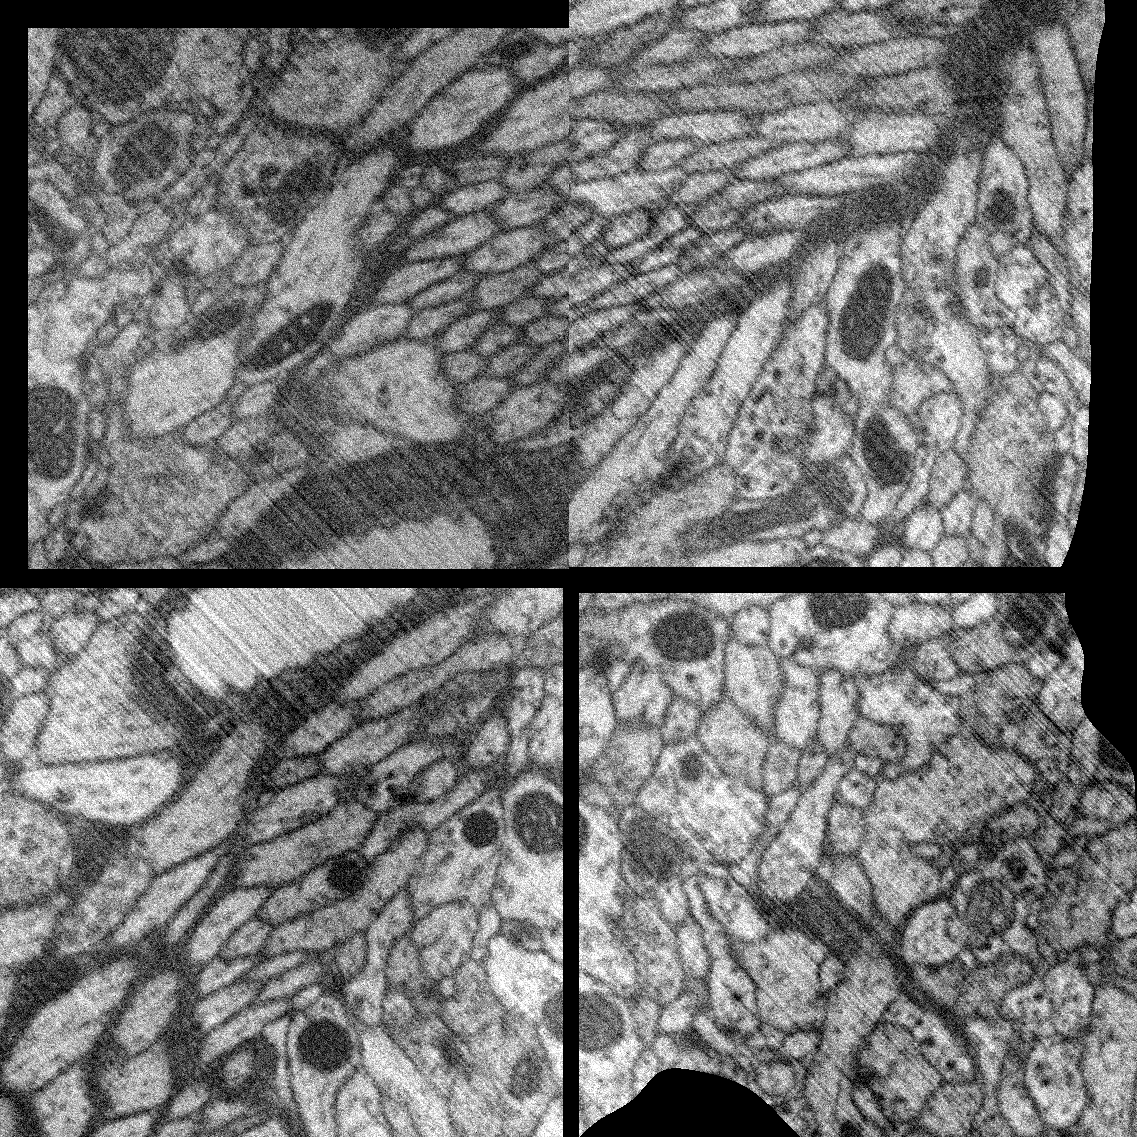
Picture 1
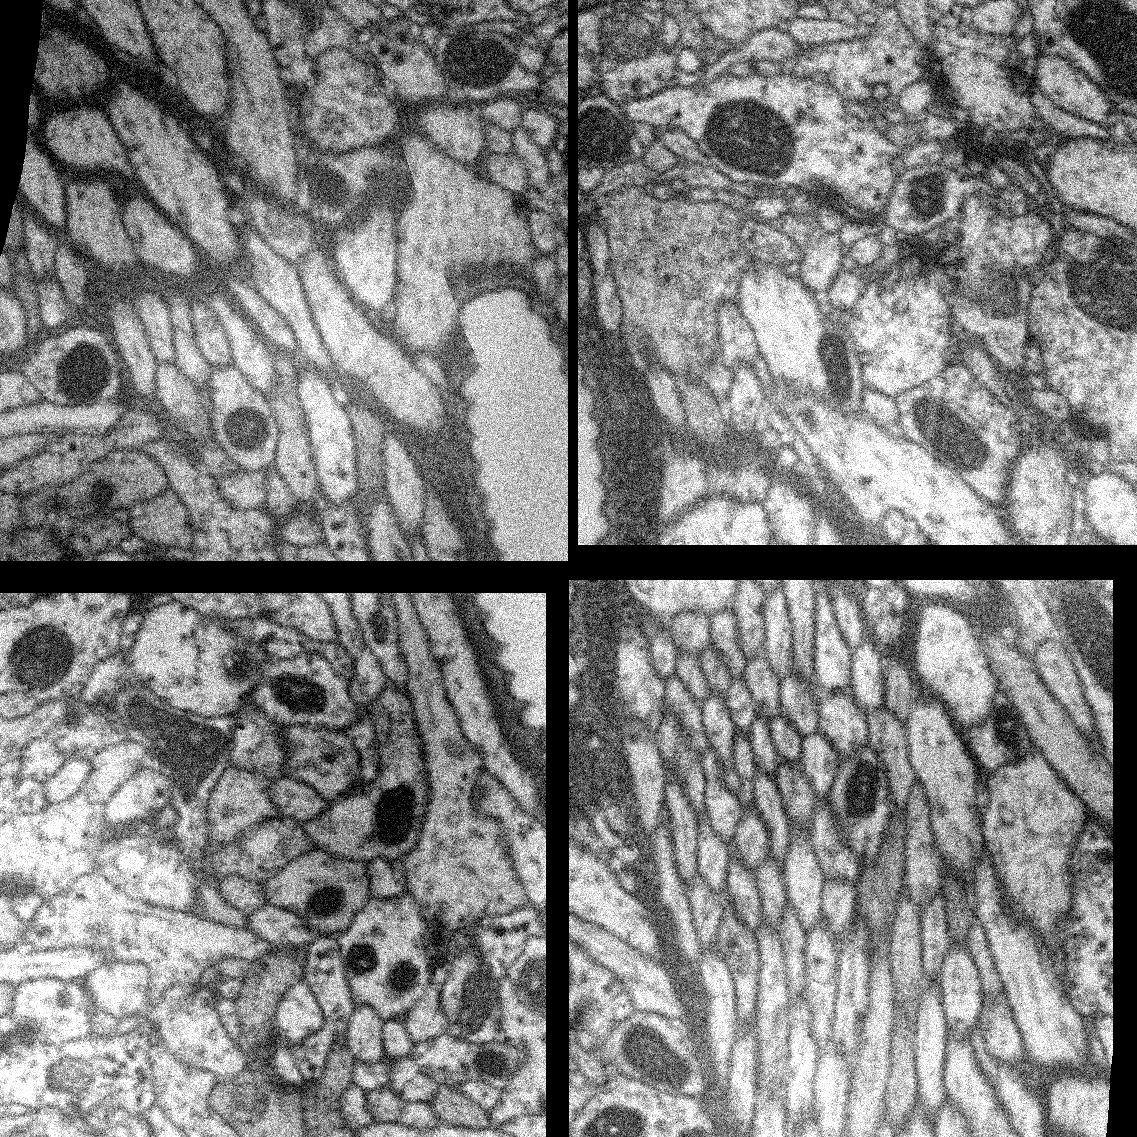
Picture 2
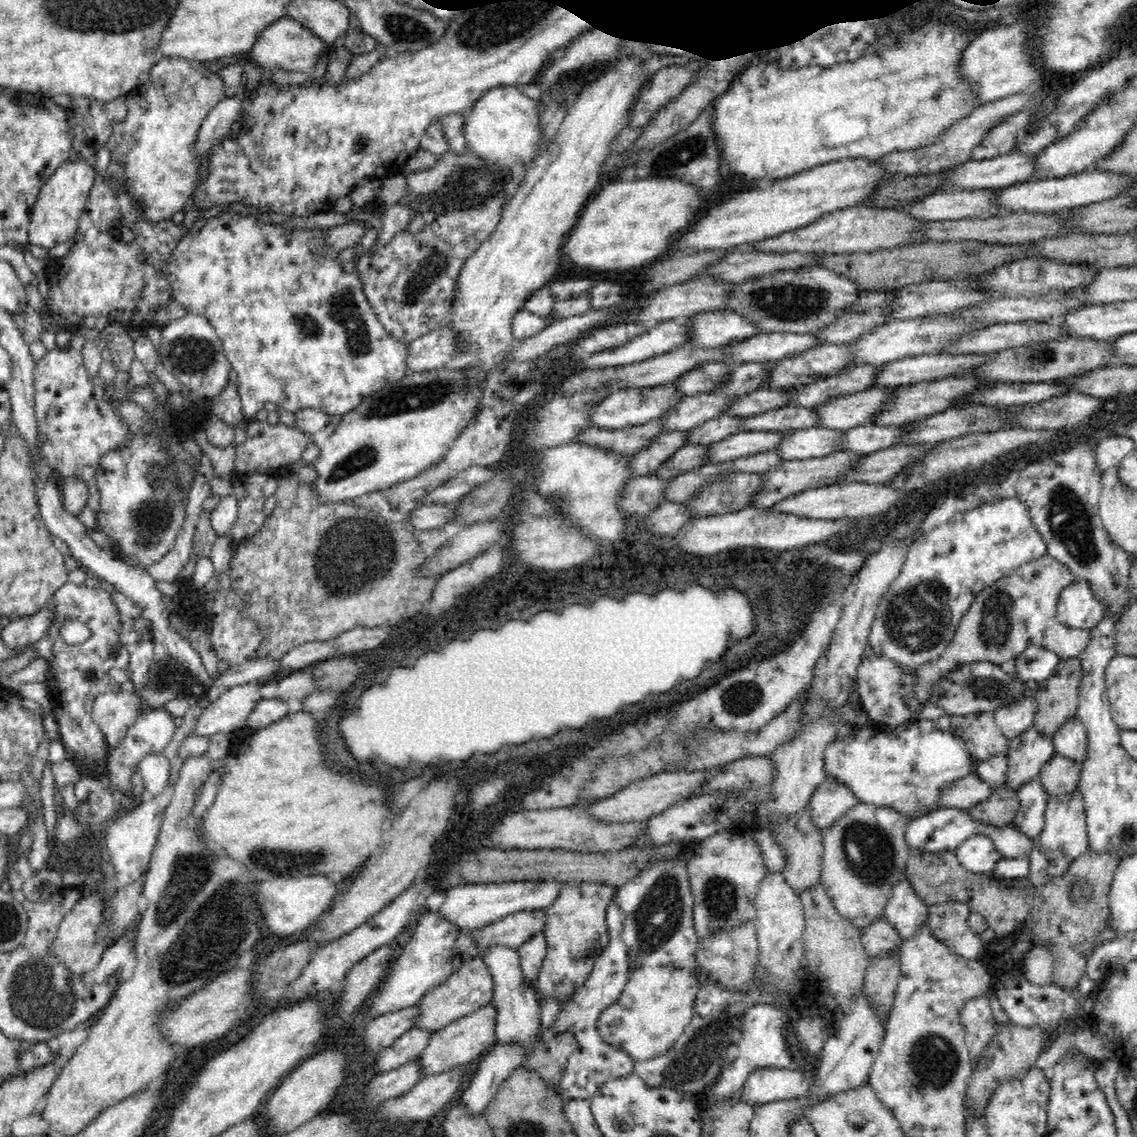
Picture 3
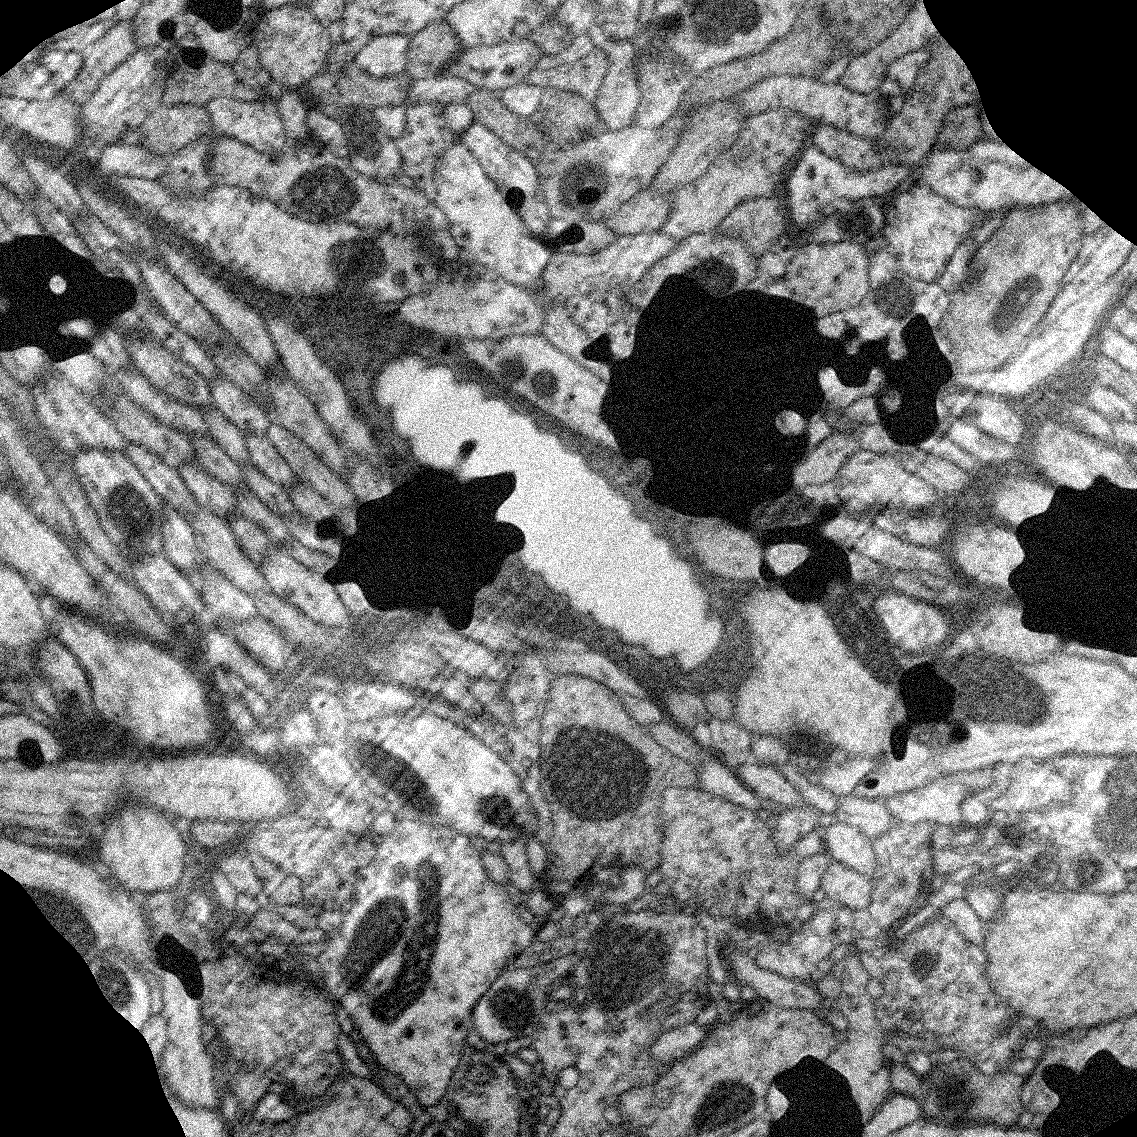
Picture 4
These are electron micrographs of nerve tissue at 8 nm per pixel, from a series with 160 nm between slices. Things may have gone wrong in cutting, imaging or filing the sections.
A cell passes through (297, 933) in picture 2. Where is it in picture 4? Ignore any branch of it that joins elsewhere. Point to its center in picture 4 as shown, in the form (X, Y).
(620, 93)

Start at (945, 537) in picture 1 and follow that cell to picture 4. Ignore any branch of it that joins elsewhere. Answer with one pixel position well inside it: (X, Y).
(433, 50)

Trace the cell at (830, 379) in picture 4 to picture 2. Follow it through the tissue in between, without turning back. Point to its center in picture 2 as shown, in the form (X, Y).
(288, 602)

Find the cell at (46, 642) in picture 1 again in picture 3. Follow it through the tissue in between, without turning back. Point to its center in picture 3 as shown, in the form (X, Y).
(229, 714)

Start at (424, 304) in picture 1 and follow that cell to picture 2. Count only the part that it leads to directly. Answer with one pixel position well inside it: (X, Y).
(777, 644)

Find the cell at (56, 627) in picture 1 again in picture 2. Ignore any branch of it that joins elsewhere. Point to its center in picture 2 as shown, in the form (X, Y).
(508, 172)

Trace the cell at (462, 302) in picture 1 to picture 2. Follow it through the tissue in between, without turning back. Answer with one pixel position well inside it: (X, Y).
(749, 607)

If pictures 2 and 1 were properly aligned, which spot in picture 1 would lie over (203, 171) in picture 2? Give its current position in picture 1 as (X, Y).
(105, 967)

